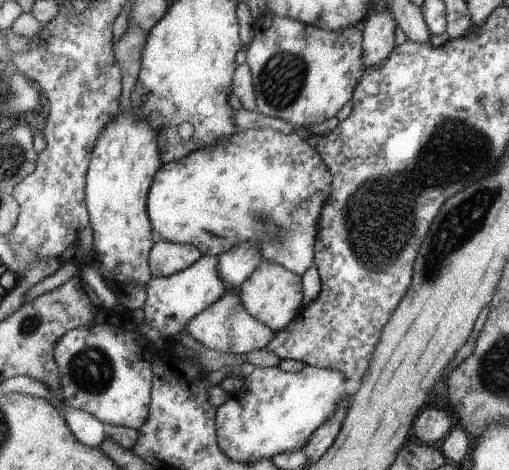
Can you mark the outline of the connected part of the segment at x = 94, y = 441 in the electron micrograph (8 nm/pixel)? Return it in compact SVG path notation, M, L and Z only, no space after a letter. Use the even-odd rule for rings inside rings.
M67 409L64 419L73 435L86 446L99 447L105 439L105 427L96 417L83 410Z

